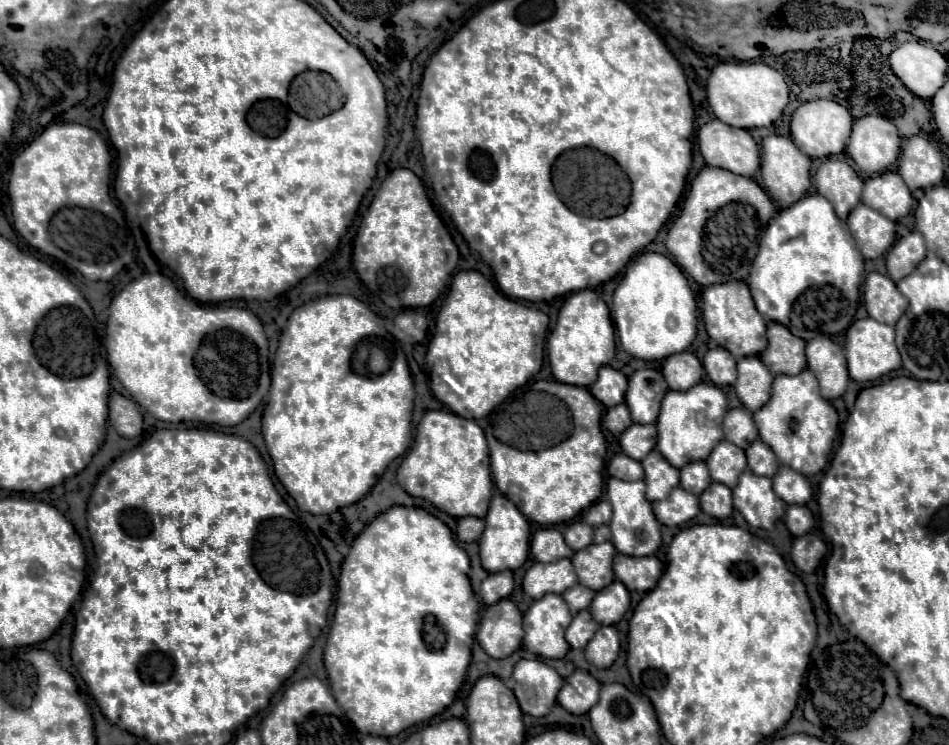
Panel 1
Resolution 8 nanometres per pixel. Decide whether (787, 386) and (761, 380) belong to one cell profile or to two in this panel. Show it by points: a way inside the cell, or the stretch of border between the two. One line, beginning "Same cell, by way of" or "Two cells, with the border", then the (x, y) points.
Two cells, with the border (754, 414), (759, 409), (761, 409), (763, 405), (766, 405), (766, 402), (769, 402), (774, 376)

